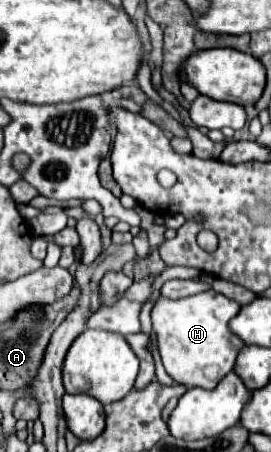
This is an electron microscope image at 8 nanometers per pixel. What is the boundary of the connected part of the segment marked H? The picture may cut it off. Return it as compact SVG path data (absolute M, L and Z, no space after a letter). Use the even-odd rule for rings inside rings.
M204 291L204 293L196 293L190 297L182 297L182 299L166 299L160 297L154 301L152 307L152 331L156 333L156 345L158 345L158 353L160 359L164 363L166 373L172 377L174 383L184 385L184 387L202 387L202 389L214 389L220 379L232 371L238 351L244 347L244 343L234 337L228 329L228 321L240 311L240 305L216 291Z

